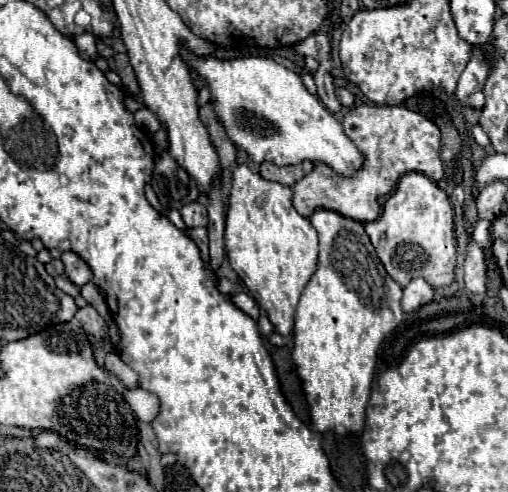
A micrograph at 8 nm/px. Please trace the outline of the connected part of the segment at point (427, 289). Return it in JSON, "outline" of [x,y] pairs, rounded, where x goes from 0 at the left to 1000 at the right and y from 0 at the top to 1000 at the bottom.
{"outline":[[[815,565],[803,581],[795,581],[795,602],[791,602],[791,630],[795,634],[815,634],[827,622],[843,618],[854,606],[850,581],[835,565]]]}

